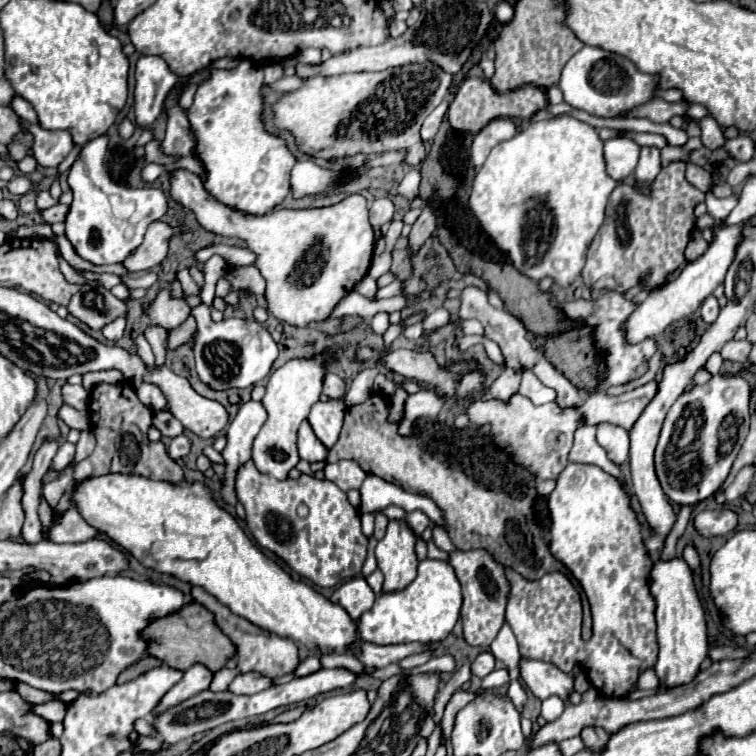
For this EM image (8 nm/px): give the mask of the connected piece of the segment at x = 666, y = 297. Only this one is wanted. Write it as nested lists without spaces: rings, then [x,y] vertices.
[[[730,226],[730,228],[718,230],[716,240],[710,244],[710,248],[708,248],[708,252],[704,256],[700,256],[692,264],[686,264],[684,270],[680,272],[680,276],[674,282],[666,284],[660,290],[654,290],[644,300],[644,304],[640,304],[634,310],[630,320],[624,324],[628,342],[636,344],[636,342],[642,342],[646,338],[662,338],[674,322],[678,322],[682,318],[688,318],[702,304],[702,300],[706,296],[710,296],[716,290],[716,286],[720,286],[724,282],[726,270],[734,260],[734,250],[738,246],[738,240],[742,240],[740,238],[740,226]]]

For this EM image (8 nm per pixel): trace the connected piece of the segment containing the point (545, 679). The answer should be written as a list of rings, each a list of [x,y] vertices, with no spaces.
[[[520,658],[520,678],[540,700],[556,694],[564,702],[568,702],[568,694],[572,692],[574,682],[570,674],[560,672],[558,668],[554,668],[554,664],[532,658]]]

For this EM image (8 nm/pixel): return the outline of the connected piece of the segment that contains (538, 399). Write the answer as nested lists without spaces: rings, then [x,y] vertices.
[[[530,370],[522,372],[522,384],[520,384],[520,394],[524,394],[526,398],[530,398],[534,404],[546,404],[552,402],[556,392],[552,388],[546,388],[540,380],[536,380],[536,376]]]

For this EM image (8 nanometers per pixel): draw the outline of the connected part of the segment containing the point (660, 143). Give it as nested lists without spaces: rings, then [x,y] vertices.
[[[626,132],[624,136],[630,136],[640,146],[656,146],[656,148],[664,148],[666,146],[666,138],[660,136],[660,134],[634,134],[634,132]]]

